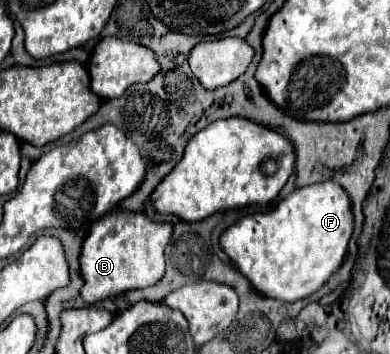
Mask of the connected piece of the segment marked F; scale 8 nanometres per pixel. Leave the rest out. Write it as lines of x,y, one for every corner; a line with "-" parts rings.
328,180
296,188
268,212
240,218
220,236
220,246
256,292
296,302
316,292
342,266
352,230
350,198
340,184

